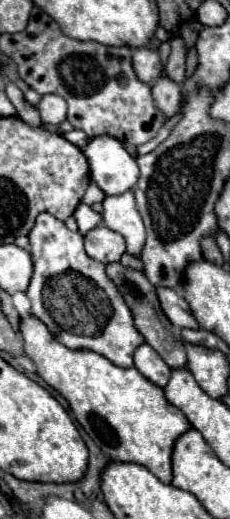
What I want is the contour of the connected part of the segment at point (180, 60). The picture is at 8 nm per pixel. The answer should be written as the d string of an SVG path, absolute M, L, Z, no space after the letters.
M174 37L170 39L172 51L166 63L166 75L172 77L176 83L184 81L184 59L186 59L186 45L182 37Z

